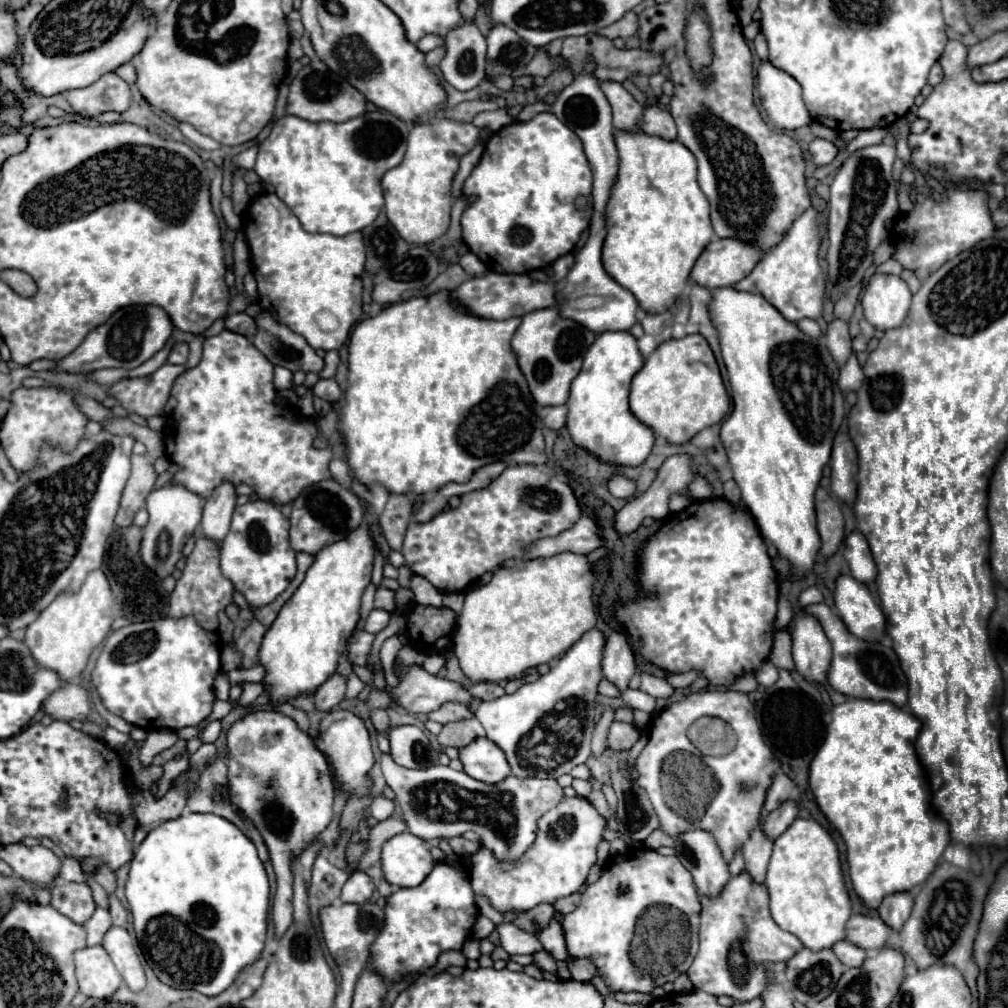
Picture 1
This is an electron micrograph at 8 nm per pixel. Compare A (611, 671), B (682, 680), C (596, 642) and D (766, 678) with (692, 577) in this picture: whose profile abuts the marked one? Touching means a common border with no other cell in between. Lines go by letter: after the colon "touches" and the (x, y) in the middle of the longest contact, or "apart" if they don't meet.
A: touches (626, 633)
B: touches (688, 670)
C: apart
D: touches (761, 665)

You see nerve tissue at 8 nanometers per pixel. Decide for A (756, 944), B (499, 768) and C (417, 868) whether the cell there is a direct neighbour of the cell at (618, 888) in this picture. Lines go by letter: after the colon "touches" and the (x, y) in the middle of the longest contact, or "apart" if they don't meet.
A: touches (698, 933)
B: apart
C: apart

